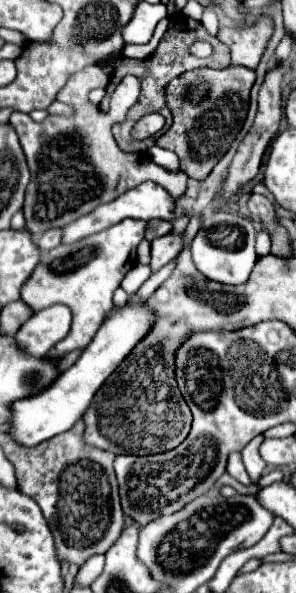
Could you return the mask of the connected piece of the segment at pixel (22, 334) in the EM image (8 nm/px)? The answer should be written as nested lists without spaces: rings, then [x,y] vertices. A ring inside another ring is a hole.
[[[52,305],[36,311],[28,323],[24,323],[16,333],[16,345],[32,355],[44,357],[50,347],[62,341],[70,329],[70,309],[66,305]]]

